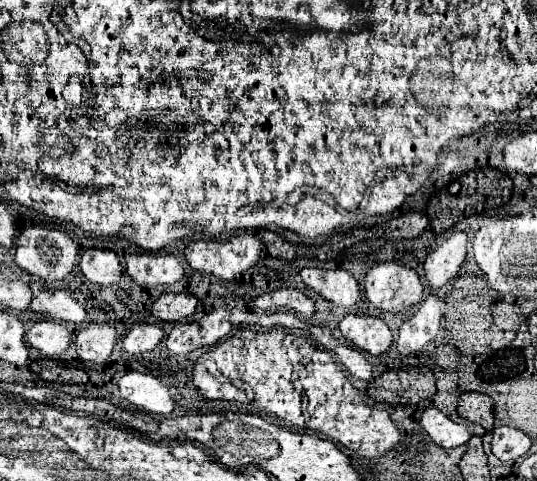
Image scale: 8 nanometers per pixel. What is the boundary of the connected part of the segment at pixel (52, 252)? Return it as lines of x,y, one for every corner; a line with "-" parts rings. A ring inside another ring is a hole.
46,227
24,229
16,241
16,265
22,271
42,281
64,279
72,271
76,263
76,255
78,255
78,245
68,237
66,231
58,231
58,229
46,229

